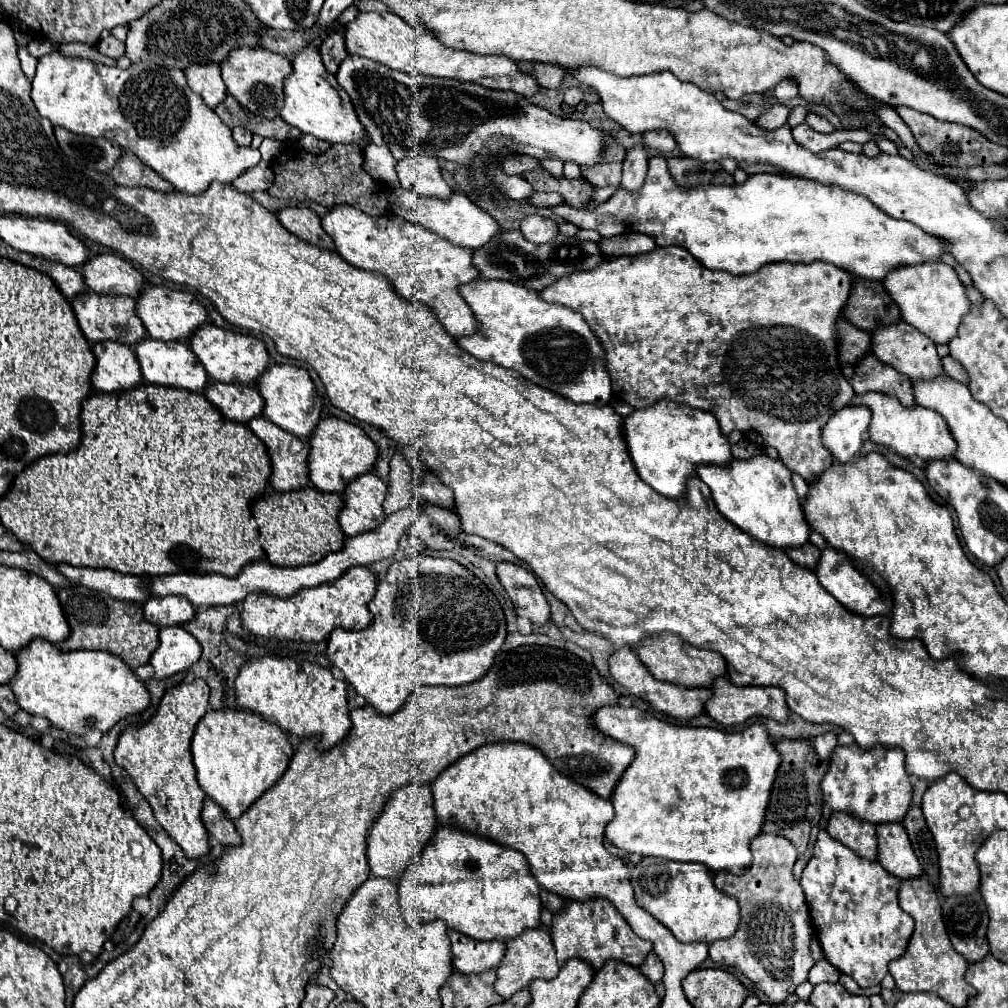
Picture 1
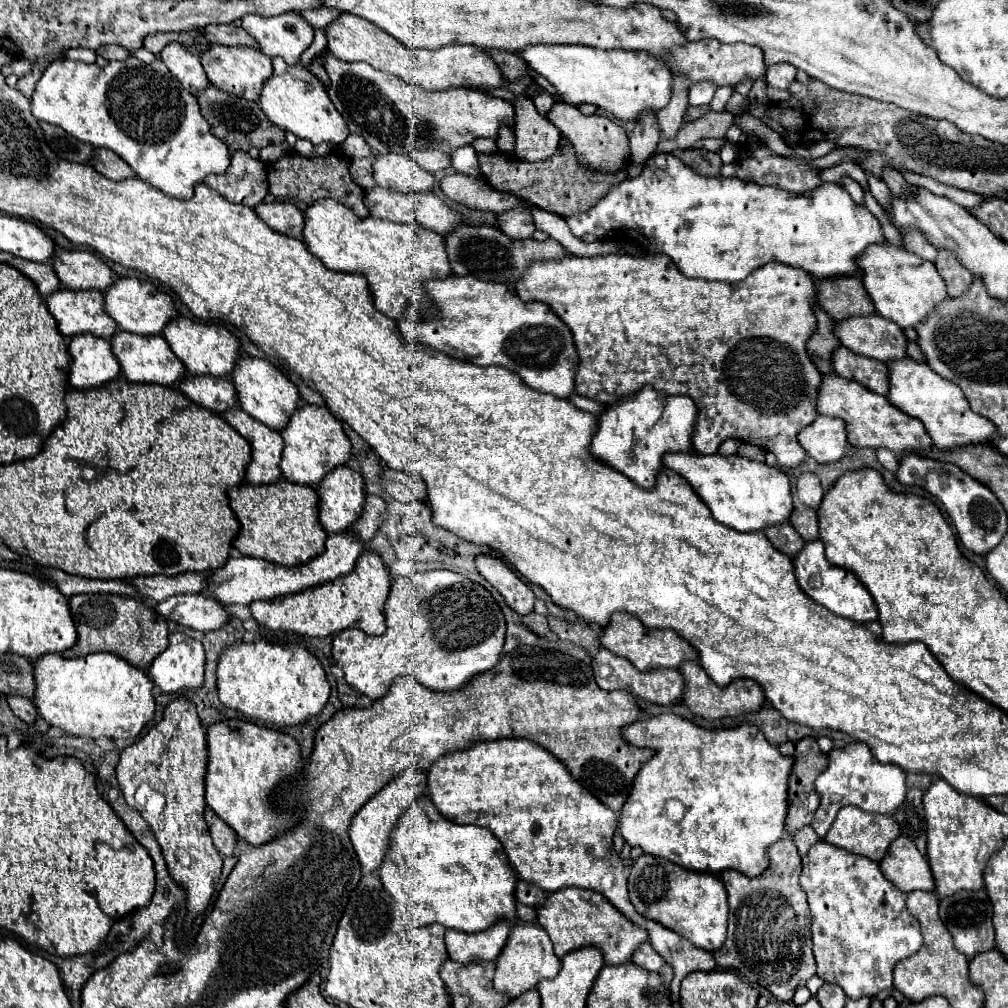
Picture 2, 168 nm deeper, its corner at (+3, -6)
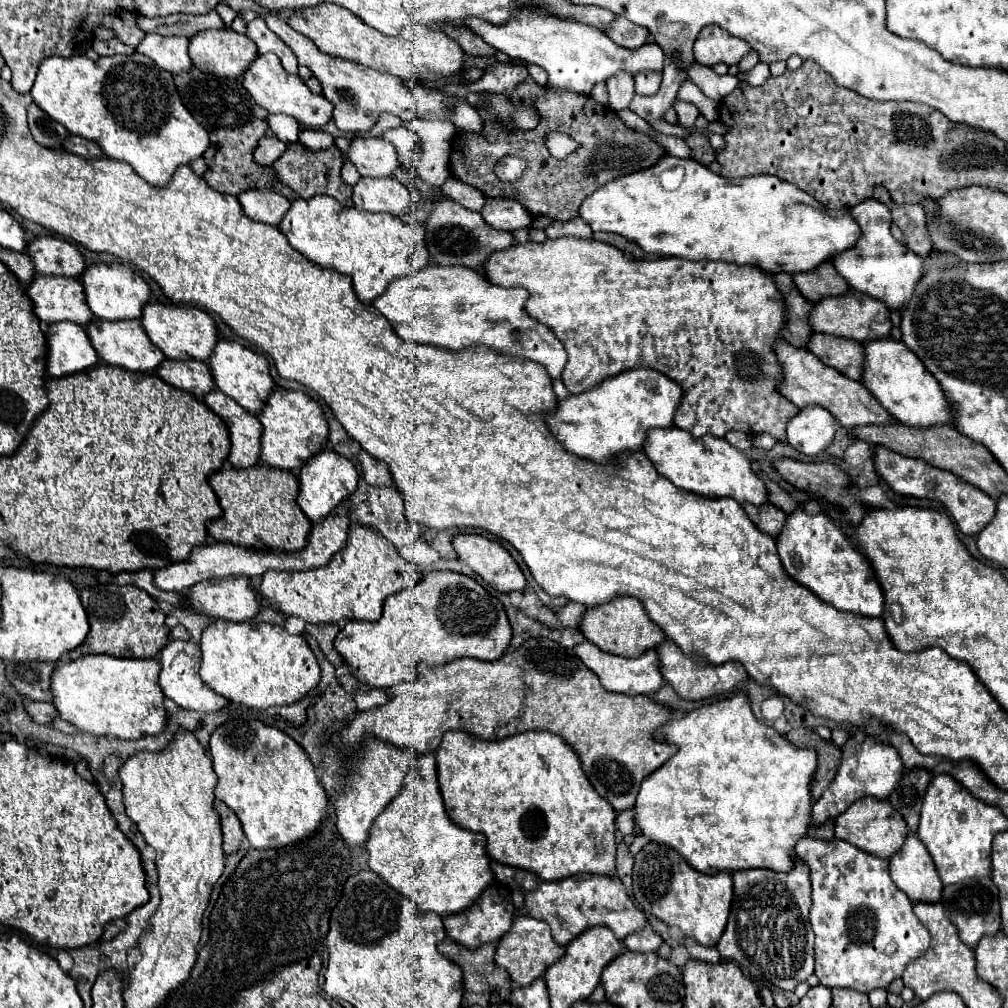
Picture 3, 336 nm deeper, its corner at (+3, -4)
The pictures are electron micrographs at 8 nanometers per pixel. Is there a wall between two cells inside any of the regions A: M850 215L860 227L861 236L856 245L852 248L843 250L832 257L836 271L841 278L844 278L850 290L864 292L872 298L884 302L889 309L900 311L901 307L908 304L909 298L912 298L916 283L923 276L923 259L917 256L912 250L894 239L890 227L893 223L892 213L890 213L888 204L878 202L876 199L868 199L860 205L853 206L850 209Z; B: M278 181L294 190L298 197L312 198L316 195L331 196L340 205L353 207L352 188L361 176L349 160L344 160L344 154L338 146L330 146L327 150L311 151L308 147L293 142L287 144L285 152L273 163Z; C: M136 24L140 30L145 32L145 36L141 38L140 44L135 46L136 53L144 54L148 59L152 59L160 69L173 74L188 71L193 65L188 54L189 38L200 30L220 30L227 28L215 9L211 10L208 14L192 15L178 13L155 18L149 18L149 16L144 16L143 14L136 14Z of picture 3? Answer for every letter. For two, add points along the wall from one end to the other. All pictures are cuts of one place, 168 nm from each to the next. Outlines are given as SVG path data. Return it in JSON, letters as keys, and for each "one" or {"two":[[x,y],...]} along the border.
{"A":"one","B":{"two":[[344,160],[340,168],[340,176],[345,183],[352,186]]},"C":{"two":[[145,33],[153,31],[164,35],[178,34],[184,35],[188,39]]}}

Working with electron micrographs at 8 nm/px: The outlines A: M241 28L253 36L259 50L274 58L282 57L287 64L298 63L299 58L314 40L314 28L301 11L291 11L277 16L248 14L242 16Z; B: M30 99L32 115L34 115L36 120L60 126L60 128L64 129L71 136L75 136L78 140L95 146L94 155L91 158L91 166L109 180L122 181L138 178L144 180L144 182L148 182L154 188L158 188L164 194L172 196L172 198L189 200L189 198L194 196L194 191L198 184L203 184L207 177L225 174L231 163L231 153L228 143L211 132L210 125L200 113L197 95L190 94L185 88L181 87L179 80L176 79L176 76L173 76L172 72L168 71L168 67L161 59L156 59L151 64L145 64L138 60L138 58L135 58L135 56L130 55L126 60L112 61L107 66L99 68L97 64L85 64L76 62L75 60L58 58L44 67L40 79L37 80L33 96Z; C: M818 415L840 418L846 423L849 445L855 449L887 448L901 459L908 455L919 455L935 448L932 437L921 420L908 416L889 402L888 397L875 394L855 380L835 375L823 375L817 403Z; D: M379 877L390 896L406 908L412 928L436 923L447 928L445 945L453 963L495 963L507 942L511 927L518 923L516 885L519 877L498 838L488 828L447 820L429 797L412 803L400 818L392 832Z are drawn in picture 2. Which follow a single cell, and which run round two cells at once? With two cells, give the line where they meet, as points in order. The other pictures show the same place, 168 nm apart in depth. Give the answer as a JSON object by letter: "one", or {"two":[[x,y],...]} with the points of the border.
{"A":"one","B":{"two":[[95,147],[112,149],[129,165],[138,177]]},"C":"one","D":{"two":[[511,926],[501,921],[477,934],[447,929]]}}

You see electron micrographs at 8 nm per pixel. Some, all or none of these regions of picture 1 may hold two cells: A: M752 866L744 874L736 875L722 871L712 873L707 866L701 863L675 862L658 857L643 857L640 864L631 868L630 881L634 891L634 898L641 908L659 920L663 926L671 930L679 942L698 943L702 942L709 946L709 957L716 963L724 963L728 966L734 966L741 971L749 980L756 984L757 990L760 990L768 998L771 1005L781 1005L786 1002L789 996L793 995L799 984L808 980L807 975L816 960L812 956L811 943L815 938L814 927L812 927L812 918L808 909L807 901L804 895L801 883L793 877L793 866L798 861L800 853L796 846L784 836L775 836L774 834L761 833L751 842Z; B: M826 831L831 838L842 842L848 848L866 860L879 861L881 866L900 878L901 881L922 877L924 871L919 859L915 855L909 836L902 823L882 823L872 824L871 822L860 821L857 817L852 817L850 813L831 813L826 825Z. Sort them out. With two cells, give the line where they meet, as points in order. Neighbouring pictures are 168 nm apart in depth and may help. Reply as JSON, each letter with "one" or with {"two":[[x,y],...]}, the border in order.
{"A":{"two":[[714,873],[713,883],[737,902],[739,919],[729,937],[716,939],[708,945]]},"B":{"two":[[877,825],[875,831],[878,860]]}}

